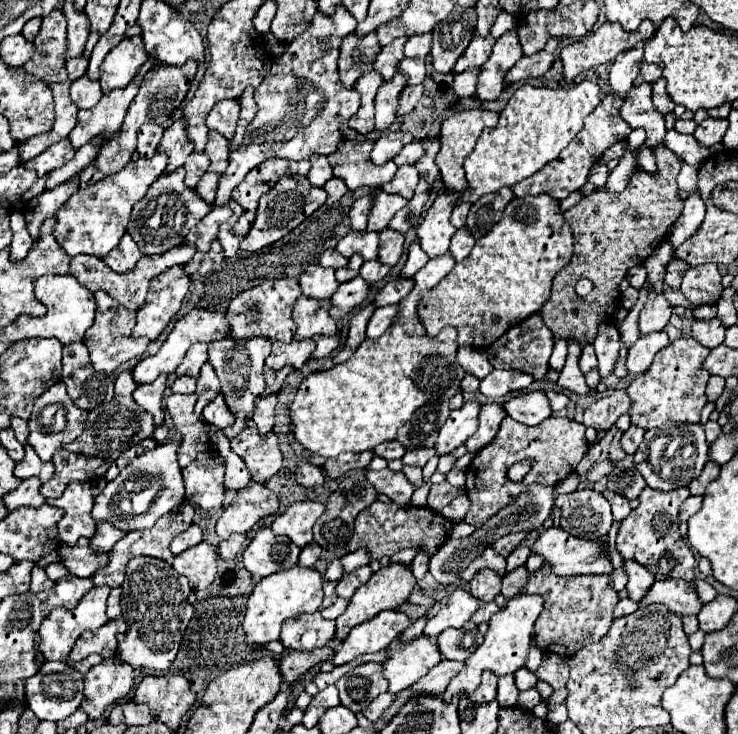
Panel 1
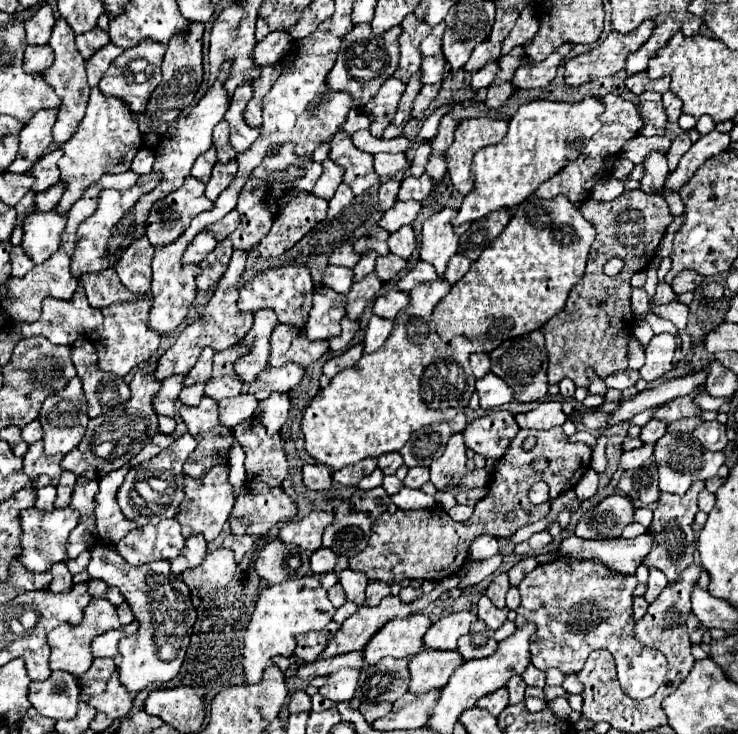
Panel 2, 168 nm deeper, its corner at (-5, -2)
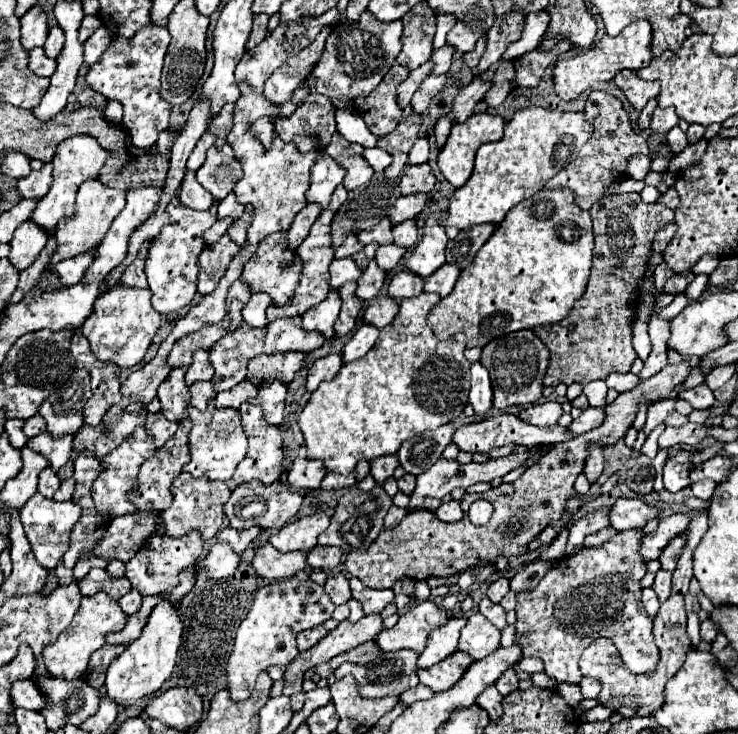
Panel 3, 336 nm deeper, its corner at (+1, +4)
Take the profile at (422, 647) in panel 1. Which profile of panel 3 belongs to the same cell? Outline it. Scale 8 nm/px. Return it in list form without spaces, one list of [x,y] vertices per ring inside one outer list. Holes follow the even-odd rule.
[[[458,650],[450,658],[438,662],[436,666],[432,666],[428,670],[418,670],[418,676],[420,676],[420,682],[426,684],[428,688],[432,688],[434,692],[444,692],[450,686],[454,686],[454,682],[460,682],[462,674],[466,672],[466,666],[470,666],[470,662],[474,662],[470,658],[470,654]]]

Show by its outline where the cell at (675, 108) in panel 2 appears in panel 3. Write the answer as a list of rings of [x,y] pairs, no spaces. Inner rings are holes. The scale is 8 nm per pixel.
[[[656,108],[656,110],[654,110],[650,128],[652,128],[656,134],[666,136],[674,126],[678,126],[678,116],[676,116],[674,108]]]

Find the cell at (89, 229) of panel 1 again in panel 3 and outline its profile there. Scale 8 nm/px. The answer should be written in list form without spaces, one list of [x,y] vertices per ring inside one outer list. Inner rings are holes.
[[[84,252],[84,254],[78,254],[78,256],[72,256],[72,258],[66,258],[66,260],[60,260],[60,262],[52,264],[50,272],[58,276],[60,286],[64,286],[64,288],[74,286],[76,282],[82,280],[82,274],[90,266],[90,260],[94,260],[92,254]]]

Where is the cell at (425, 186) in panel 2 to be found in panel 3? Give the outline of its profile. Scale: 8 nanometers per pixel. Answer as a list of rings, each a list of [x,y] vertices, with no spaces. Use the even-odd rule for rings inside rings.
[[[428,164],[408,166],[400,180],[400,192],[404,196],[416,194],[416,192],[430,192],[434,188],[434,182],[436,182],[436,178]]]

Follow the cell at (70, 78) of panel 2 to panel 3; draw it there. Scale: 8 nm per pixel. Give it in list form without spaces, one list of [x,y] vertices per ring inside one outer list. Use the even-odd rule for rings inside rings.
[[[60,26],[50,28],[48,40],[44,44],[44,54],[48,58],[58,58],[58,54],[62,52],[62,46],[64,46],[64,32],[62,32],[62,28]]]

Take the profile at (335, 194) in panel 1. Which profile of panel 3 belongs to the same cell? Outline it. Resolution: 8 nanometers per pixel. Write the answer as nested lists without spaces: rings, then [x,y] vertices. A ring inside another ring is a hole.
[[[340,184],[332,196],[332,202],[330,206],[320,214],[320,218],[314,222],[308,238],[300,244],[300,248],[296,250],[298,258],[302,258],[304,262],[304,268],[302,268],[302,274],[300,274],[300,280],[298,280],[298,290],[294,292],[294,298],[290,298],[290,306],[278,306],[276,302],[272,302],[266,310],[266,320],[268,324],[274,322],[274,318],[286,318],[286,316],[302,316],[306,310],[310,310],[310,306],[316,306],[318,302],[326,300],[326,294],[330,294],[330,272],[328,272],[328,266],[330,262],[334,260],[334,250],[332,250],[332,234],[330,234],[330,222],[334,218],[334,214],[338,212],[338,208],[342,206],[342,202],[346,202],[348,198],[348,192],[346,188]]]

